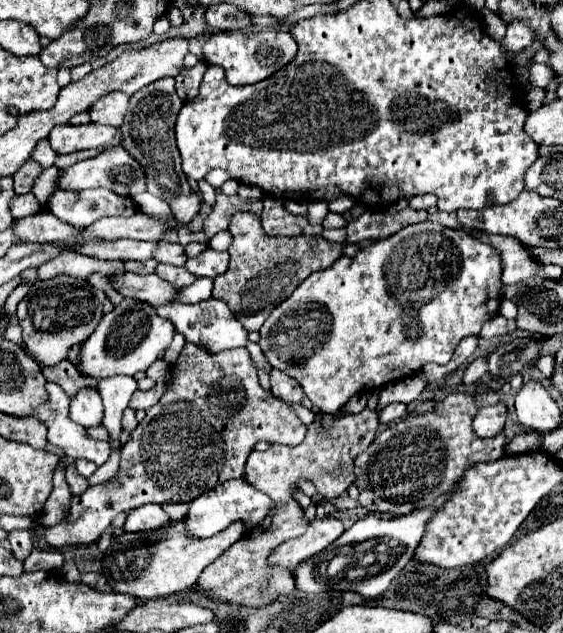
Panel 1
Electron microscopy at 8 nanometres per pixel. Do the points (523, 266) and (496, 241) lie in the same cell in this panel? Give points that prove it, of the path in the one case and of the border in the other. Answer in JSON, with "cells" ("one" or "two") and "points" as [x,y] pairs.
{"cells":"one","points":[[509,252]]}

